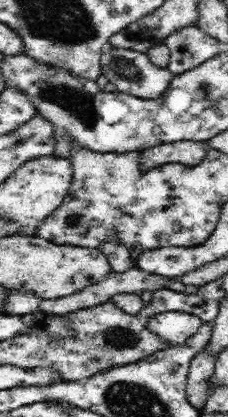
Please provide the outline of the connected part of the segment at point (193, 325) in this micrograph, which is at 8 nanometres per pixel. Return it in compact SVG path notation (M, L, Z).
M167 311L149 318L145 328L162 336L171 347L175 347L196 334L202 323L202 319L195 315L183 311Z

